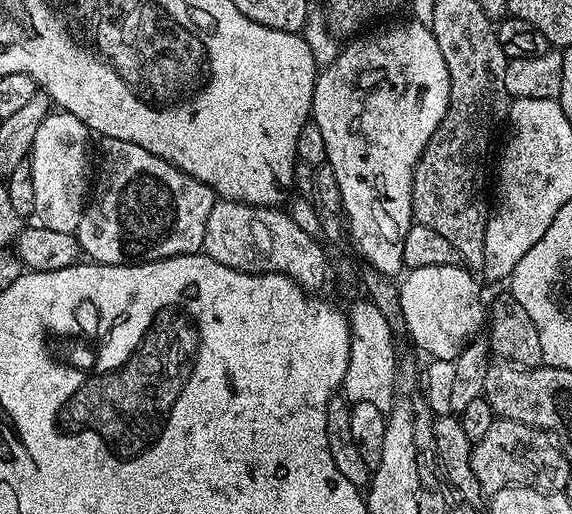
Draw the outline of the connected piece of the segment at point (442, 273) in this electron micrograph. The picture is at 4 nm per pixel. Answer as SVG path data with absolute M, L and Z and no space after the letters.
M444 265L443 267L419 267L404 274L405 282L400 282L401 306L405 316L404 332L425 353L430 353L432 360L454 362L457 356L469 346L470 341L482 332L487 321L487 305L481 302L481 289L477 286L474 274L461 265Z

